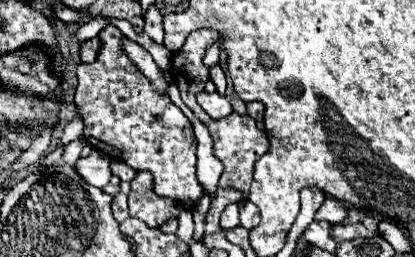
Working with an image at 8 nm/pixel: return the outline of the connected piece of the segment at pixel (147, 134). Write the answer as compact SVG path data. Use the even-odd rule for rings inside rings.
M108 25L100 31L100 55L94 63L78 65L78 89L76 89L76 113L84 121L84 139L98 149L102 155L112 159L126 161L132 169L142 171L148 169L154 175L154 191L160 197L172 197L176 201L198 201L202 197L202 185L196 181L196 137L194 129L184 117L184 113L170 101L168 95L160 95L144 77L138 67L124 55L122 51L124 33L118 31L114 25Z

